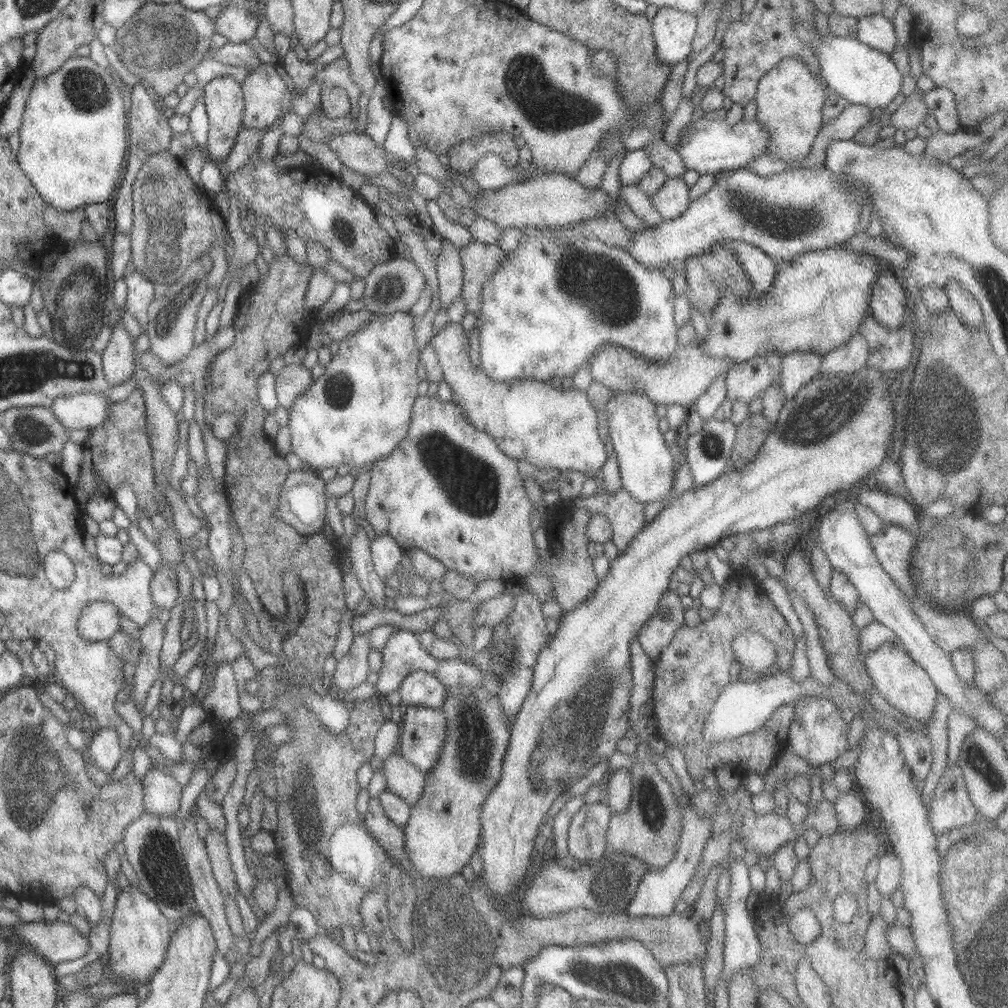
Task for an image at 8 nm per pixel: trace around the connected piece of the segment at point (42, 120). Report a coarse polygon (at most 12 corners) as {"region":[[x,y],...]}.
{"region":[[116,77],[37,79],[16,161],[58,211],[109,202],[127,148]]}

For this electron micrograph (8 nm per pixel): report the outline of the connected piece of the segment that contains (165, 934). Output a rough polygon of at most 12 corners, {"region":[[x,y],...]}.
{"region":[[138,887],[116,893],[106,973],[147,983],[173,927]]}

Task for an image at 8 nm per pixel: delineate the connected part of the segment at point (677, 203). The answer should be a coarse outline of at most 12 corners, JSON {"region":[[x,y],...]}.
{"region":[[682,177],[666,178],[650,196],[662,219],[679,216],[690,203]]}

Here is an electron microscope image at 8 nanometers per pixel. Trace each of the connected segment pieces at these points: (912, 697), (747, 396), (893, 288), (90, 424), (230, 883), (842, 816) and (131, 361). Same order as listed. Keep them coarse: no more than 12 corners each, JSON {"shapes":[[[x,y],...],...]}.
{"shapes":[[[885,643],[863,657],[874,690],[925,724],[938,692],[901,648]],[[761,356],[724,374],[726,400],[747,404],[771,382]],[[892,271],[870,284],[869,314],[905,325],[906,295]],[[106,392],[53,398],[48,409],[69,432],[98,427]],[[222,834],[204,838],[213,878],[223,898],[234,896],[234,875]],[[856,789],[840,792],[833,806],[838,831],[864,827],[867,806]],[[114,324],[100,352],[109,386],[132,377],[137,352],[134,339]]]}

